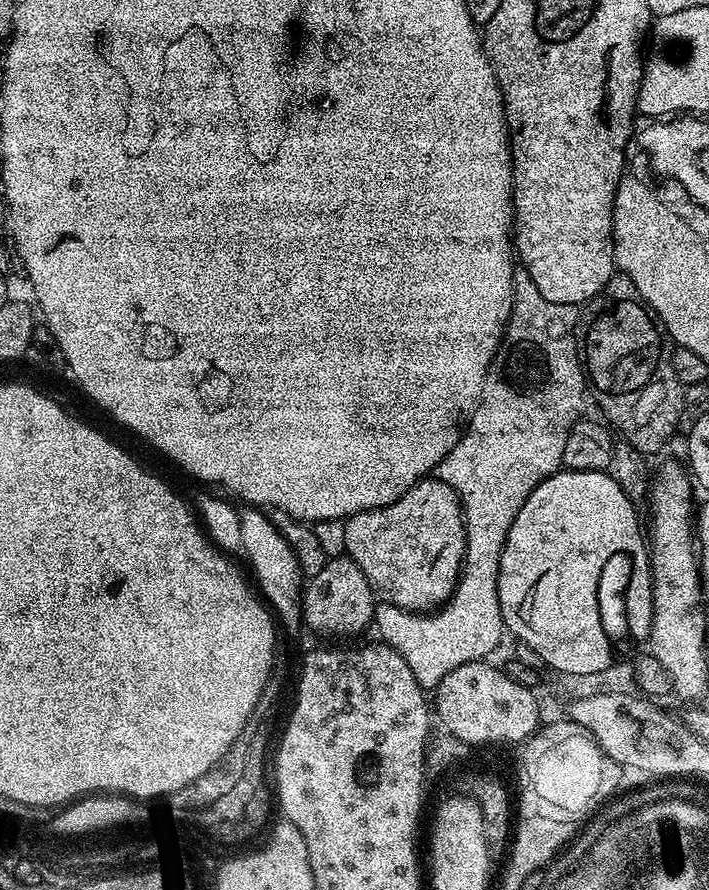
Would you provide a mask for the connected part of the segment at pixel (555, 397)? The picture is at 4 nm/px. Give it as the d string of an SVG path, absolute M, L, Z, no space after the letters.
M523 266L513 267L512 313L508 326L504 329L504 339L500 349L496 351L492 365L488 368L486 382L482 386L482 394L474 414L468 419L464 435L446 454L446 458L438 469L439 480L452 487L460 499L465 524L465 554L463 568L452 596L431 613L440 620L444 612L448 612L448 624L468 624L468 632L476 636L476 632L484 632L480 640L480 648L484 652L472 652L472 660L487 661L501 647L506 636L502 610L498 602L498 566L502 558L502 546L506 542L506 534L510 526L514 526L514 518L518 518L518 510L522 510L522 502L530 498L530 494L546 478L561 471L564 459L562 450L566 450L566 438L570 430L581 419L586 400L586 373L578 347L578 308L574 304L548 304L542 294L534 286L530 274Z

